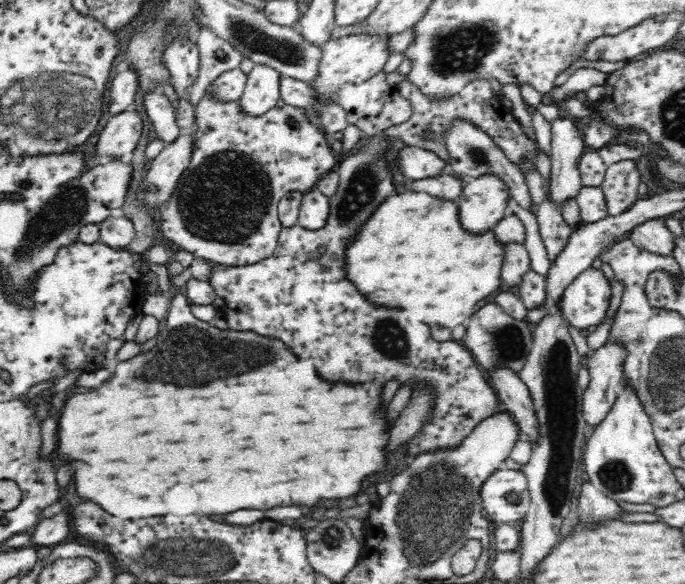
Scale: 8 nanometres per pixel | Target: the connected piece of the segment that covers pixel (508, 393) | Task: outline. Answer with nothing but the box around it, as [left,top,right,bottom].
[487,368,539,444]

